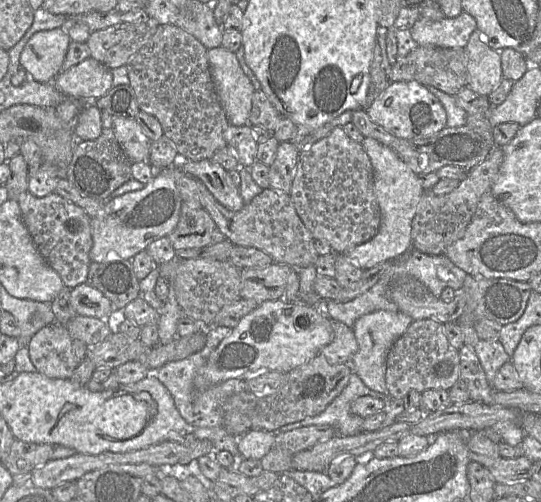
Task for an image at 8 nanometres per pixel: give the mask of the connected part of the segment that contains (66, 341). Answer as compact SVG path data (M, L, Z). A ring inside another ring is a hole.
M54 322L40 329L28 349L37 371L48 377L70 379L78 367L73 339L63 324Z

